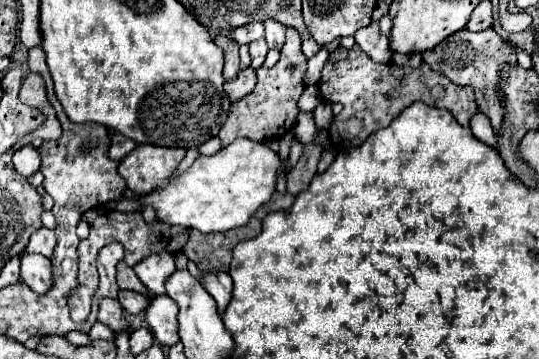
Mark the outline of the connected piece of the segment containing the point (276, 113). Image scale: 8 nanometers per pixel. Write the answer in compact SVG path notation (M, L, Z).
M287 27L287 39L281 49L281 59L271 69L259 67L257 69L259 81L257 81L257 87L253 89L253 93L245 95L243 99L239 99L237 103L231 105L229 119L227 119L225 127L221 127L221 131L219 131L219 139L221 139L223 147L229 145L237 137L265 141L265 139L275 139L275 137L287 135L293 129L295 119L299 115L297 101L305 89L305 85L303 85L305 67L307 67L307 59L301 51L301 37L297 35L297 31L293 31L293 27Z

